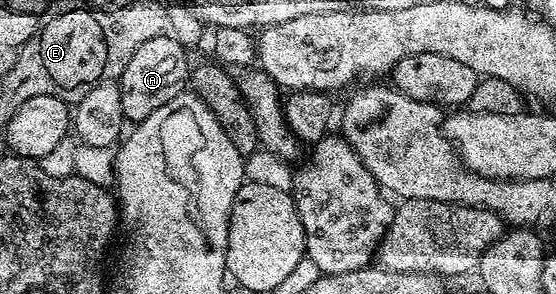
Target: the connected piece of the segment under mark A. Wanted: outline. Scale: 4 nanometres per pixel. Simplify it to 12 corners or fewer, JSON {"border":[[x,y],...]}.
{"border":[[146,40],[120,73],[122,112],[146,120],[185,93],[189,51]]}

